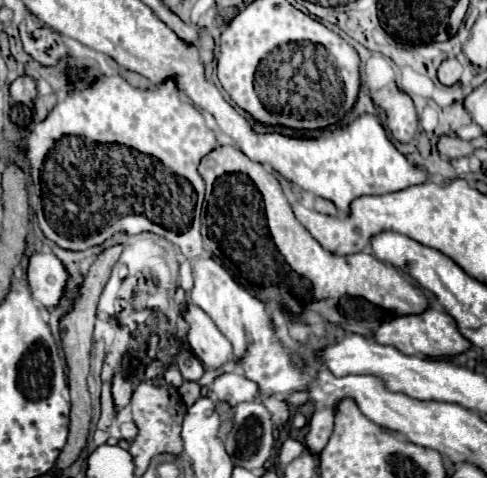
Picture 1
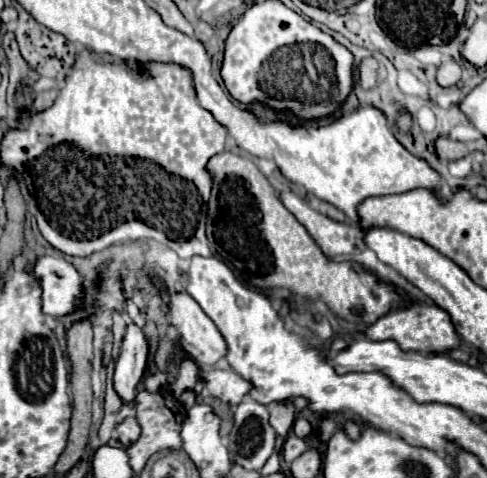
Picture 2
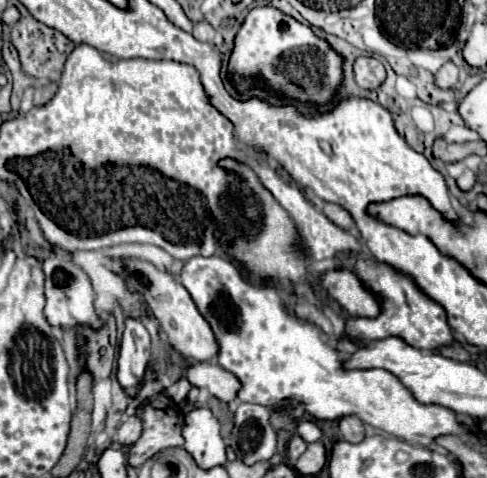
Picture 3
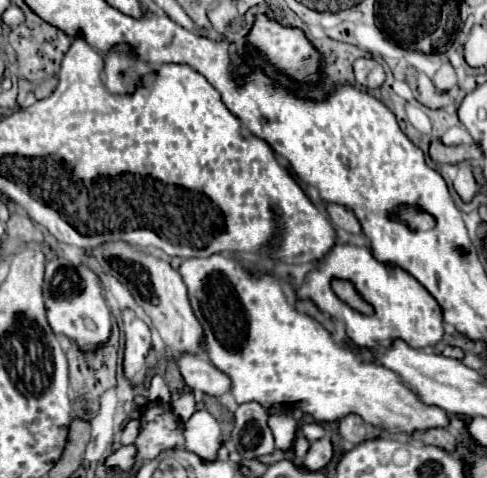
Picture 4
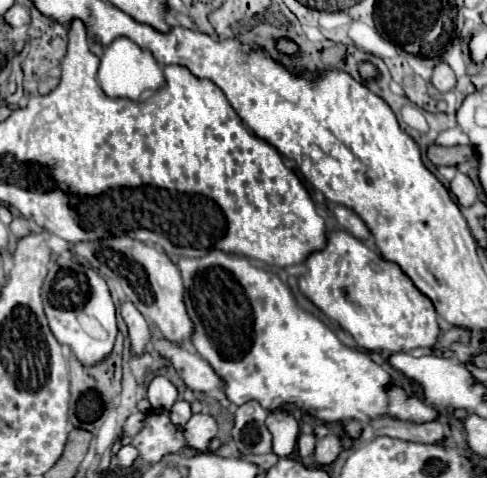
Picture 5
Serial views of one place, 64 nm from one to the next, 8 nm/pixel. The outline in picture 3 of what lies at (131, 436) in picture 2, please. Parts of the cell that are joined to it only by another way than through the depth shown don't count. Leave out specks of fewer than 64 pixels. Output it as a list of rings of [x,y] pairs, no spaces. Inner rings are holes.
[[[130,416],[124,424],[120,424],[118,428],[118,434],[116,434],[116,440],[122,444],[122,446],[132,446],[142,434],[142,422],[138,416]]]

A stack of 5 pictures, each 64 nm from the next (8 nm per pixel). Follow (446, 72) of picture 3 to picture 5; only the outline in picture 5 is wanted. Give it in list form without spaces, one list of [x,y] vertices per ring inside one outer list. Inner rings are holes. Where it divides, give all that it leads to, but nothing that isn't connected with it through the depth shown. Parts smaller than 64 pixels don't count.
[[[442,62],[442,64],[438,64],[434,68],[434,74],[432,74],[432,80],[430,82],[434,84],[434,88],[438,92],[450,92],[456,86],[456,76],[454,76],[452,68]]]

